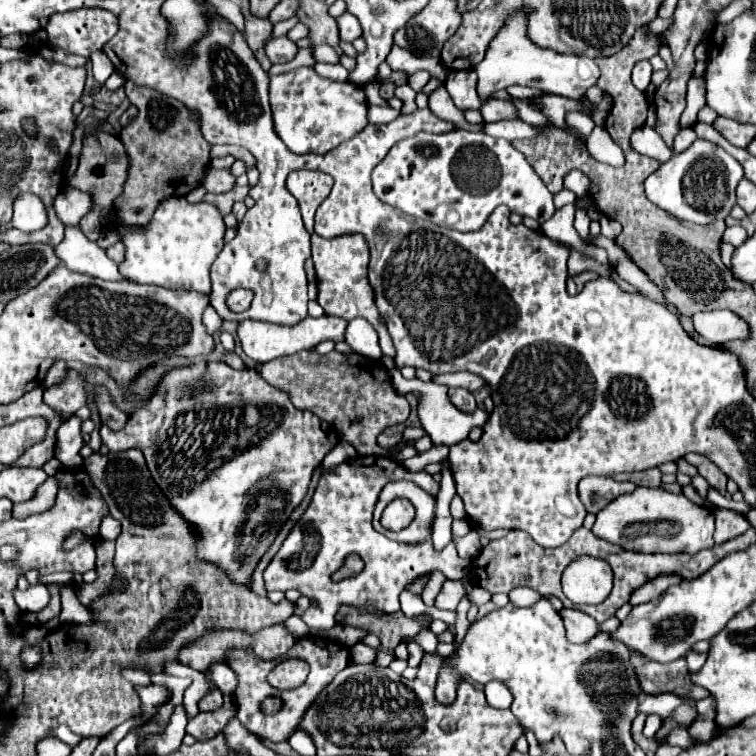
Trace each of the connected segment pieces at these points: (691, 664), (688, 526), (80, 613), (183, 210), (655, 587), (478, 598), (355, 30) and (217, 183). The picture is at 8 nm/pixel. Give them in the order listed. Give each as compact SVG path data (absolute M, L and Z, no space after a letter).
M690 651L688 653L688 657L686 657L686 661L688 661L688 669L690 671L698 671L704 663L706 663L706 653L696 653L696 651Z
M636 487L634 493L620 495L596 515L592 533L628 551L694 555L702 549L714 547L714 511L662 487Z
M72 587L62 589L62 623L91 624L94 621L92 613L78 601Z
M170 197L160 203L144 229L124 231L122 243L126 245L126 259L118 265L120 273L134 283L210 293L210 265L222 251L224 231L222 215L214 205L192 205L184 197Z
M662 575L662 577L656 577L654 581L648 581L646 585L638 587L636 593L630 595L630 605L638 605L638 603L646 603L646 601L652 601L656 597L660 597L668 587L676 585L678 581L682 581L682 577L678 575Z
M474 587L470 593L468 593L468 599L470 599L470 603L472 605L484 605L484 603L488 603L490 601L490 593L486 591L486 589L482 589L482 587Z
M350 13L340 15L336 21L338 21L338 27L340 27L340 39L342 41L352 43L354 39L358 39L362 35L362 27L360 27L358 19L354 19Z
M210 167L204 181L202 181L202 187L208 191L208 193L226 193L234 187L234 177L230 173L230 169L214 169Z

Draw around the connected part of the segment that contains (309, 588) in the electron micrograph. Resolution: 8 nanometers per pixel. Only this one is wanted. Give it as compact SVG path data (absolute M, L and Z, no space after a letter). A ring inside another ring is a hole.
M360 455L336 465L330 471L322 471L308 509L290 529L280 551L266 567L264 585L268 591L298 589L308 599L318 601L318 607L306 609L302 613L302 621L312 631L332 629L336 625L334 615L342 603L355 607L378 607L386 613L398 611L398 595L404 591L408 581L416 579L422 573L442 571L448 579L462 579L468 573L468 563L458 557L454 543L448 543L442 551L436 551L432 539L426 539L418 545L406 545L390 541L382 533L374 531L372 513L378 501L378 493L388 481L396 479L410 479L434 497L440 491L440 485L432 479L432 475L426 471L412 473L390 457ZM350 553L362 557L364 571L355 577L334 583L332 573L342 567L344 559Z

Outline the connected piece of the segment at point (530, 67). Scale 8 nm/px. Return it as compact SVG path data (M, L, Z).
M522 7L522 9L514 11L510 17L506 17L504 27L492 39L492 43L486 51L486 57L482 59L482 63L476 65L478 95L482 99L488 99L490 93L506 89L510 85L526 85L526 87L540 89L544 93L578 99L600 77L600 69L598 69L596 61L590 57L554 53L550 49L542 49L542 47L534 45L526 33L528 15L530 15L530 7Z

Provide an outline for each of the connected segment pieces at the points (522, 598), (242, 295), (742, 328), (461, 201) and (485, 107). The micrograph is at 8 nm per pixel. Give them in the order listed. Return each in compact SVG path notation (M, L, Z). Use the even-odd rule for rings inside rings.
M529 587L515 588L508 594L510 601L517 607L530 607L533 606L544 596Z
M236 289L236 291L230 293L230 297L228 297L228 307L238 313L238 311L244 311L246 307L250 307L250 301L252 301L252 291Z
M706 311L696 313L692 319L696 331L712 345L722 345L734 339L746 339L750 335L746 321L742 321L732 311Z
M454 129L442 135L416 133L410 139L398 141L372 171L372 187L380 201L412 217L420 217L456 231L480 229L498 205L506 205L510 211L520 213L524 217L532 217L538 223L548 221L556 211L552 203L552 193L546 189L544 181L534 173L526 157L518 149L514 149L510 141L464 129Z
M498 99L484 101L480 107L480 113L486 123L502 121L502 119L518 119L514 105L510 101L498 101Z

